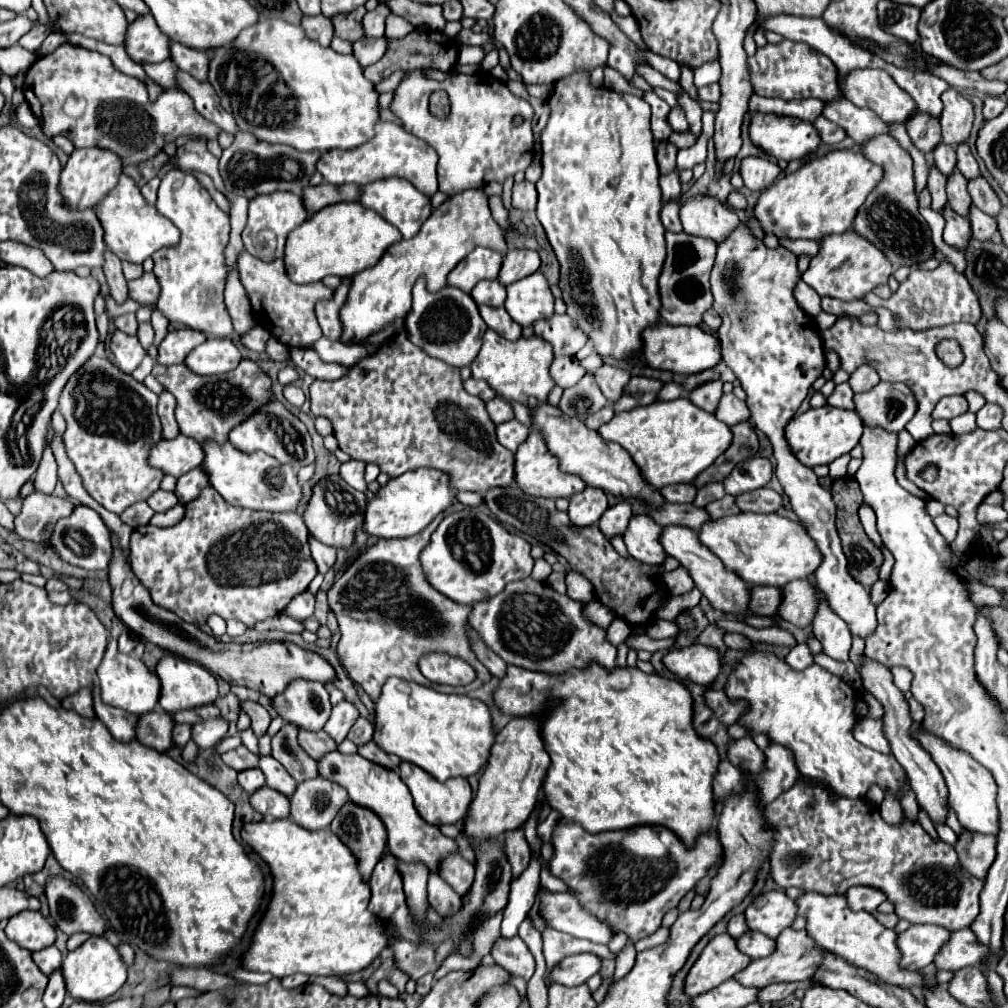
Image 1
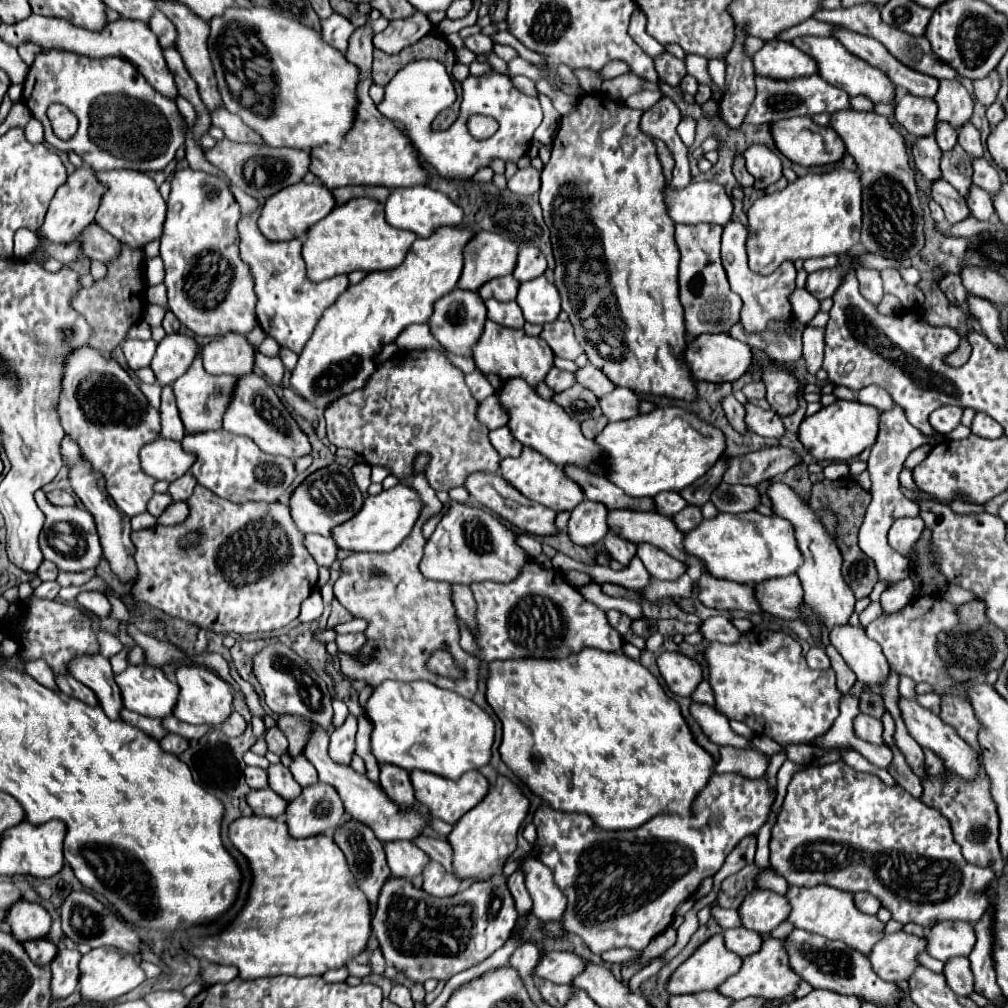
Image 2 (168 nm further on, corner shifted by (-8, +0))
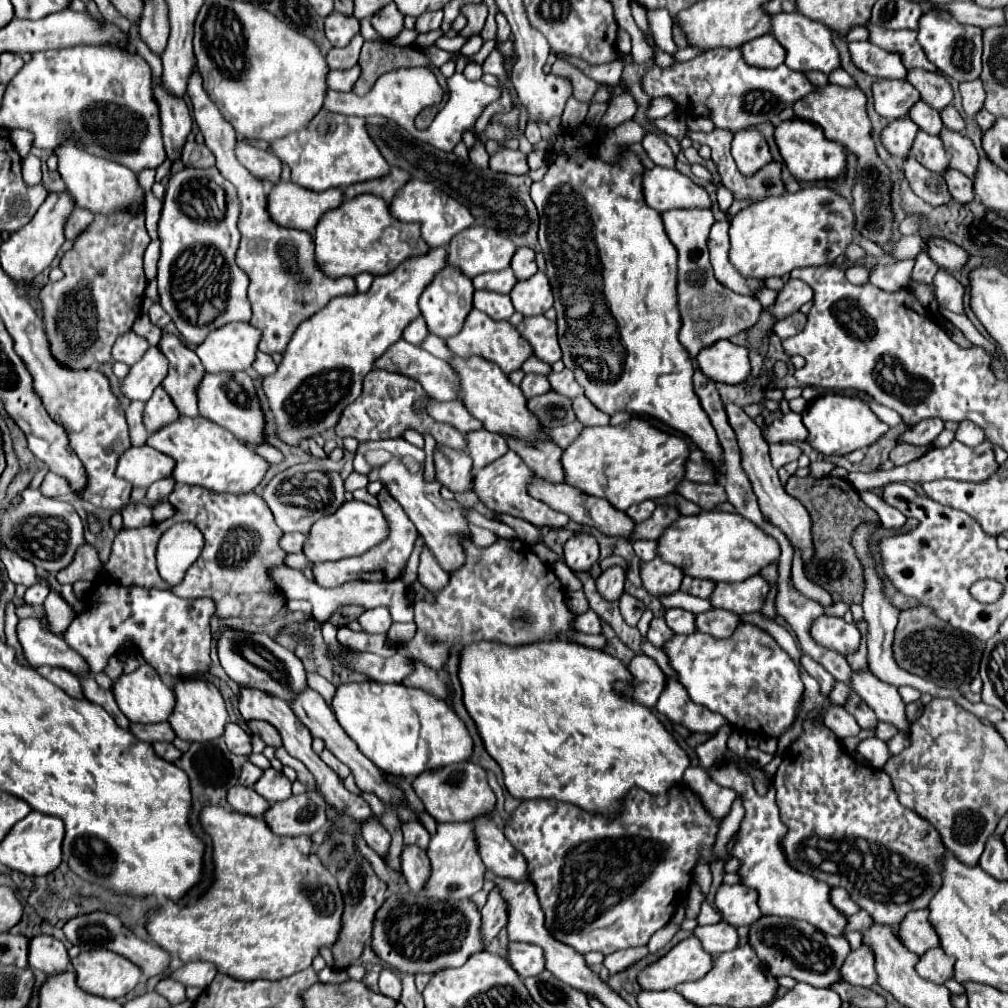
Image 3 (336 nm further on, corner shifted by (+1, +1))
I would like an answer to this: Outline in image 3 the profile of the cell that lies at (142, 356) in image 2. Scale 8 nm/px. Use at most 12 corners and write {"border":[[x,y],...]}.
{"border":[[135,332],[117,338],[113,360],[133,366],[149,344]]}

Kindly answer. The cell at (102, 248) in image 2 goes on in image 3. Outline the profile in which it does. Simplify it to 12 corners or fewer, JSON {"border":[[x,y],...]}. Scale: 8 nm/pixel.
{"border":[[75,208],[65,236],[73,242],[93,224],[93,214]]}

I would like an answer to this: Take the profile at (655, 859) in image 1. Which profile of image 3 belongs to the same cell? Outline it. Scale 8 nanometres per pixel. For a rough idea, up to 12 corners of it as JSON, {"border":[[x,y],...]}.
{"border":[[683,784],[603,820],[521,802],[505,836],[547,930],[645,946],[723,820]]}

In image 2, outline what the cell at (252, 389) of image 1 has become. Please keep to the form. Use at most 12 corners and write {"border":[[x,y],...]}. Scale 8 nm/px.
{"border":[[196,355],[174,381],[188,433],[222,427],[236,377]]}

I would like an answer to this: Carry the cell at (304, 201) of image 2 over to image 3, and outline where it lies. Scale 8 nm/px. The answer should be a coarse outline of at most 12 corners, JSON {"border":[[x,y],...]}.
{"border":[[293,182],[269,190],[267,212],[285,228],[313,234],[343,190],[315,192]]}

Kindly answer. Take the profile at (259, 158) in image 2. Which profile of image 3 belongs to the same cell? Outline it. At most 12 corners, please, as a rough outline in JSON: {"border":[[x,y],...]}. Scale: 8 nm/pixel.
{"border":[[186,142],[181,153],[186,167],[215,166],[204,143]]}

